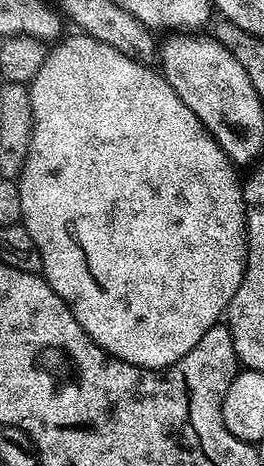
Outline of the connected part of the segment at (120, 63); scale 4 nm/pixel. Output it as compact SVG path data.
M75 32L72 35L72 38L65 39L66 37L64 37L62 40L56 41L48 49L45 64L41 64L41 72L37 72L37 76L29 84L31 107L33 108L33 128L31 129L29 156L25 160L25 168L19 173L17 179L21 192L21 212L23 213L21 225L29 232L29 236L33 236L33 244L37 244L37 252L41 252L42 277L46 278L53 288L53 292L57 292L57 296L61 296L61 300L65 300L69 312L73 312L77 324L81 324L84 332L112 358L120 358L122 362L128 362L146 370L165 370L177 360L181 360L181 356L189 353L197 344L197 340L201 340L201 336L205 336L205 332L209 332L209 328L220 325L237 288L241 288L243 273L247 270L247 205L243 202L243 182L241 175L239 176L240 171L231 161L231 157L217 144L214 136L207 131L207 127L203 126L201 120L197 120L195 113L184 104L181 96L177 96L177 92L173 92L173 88L158 69L150 70L152 68L150 65L141 63L136 58L125 56L121 52L117 52L117 48L109 48L109 44L101 44L101 40L90 38L88 34Z

